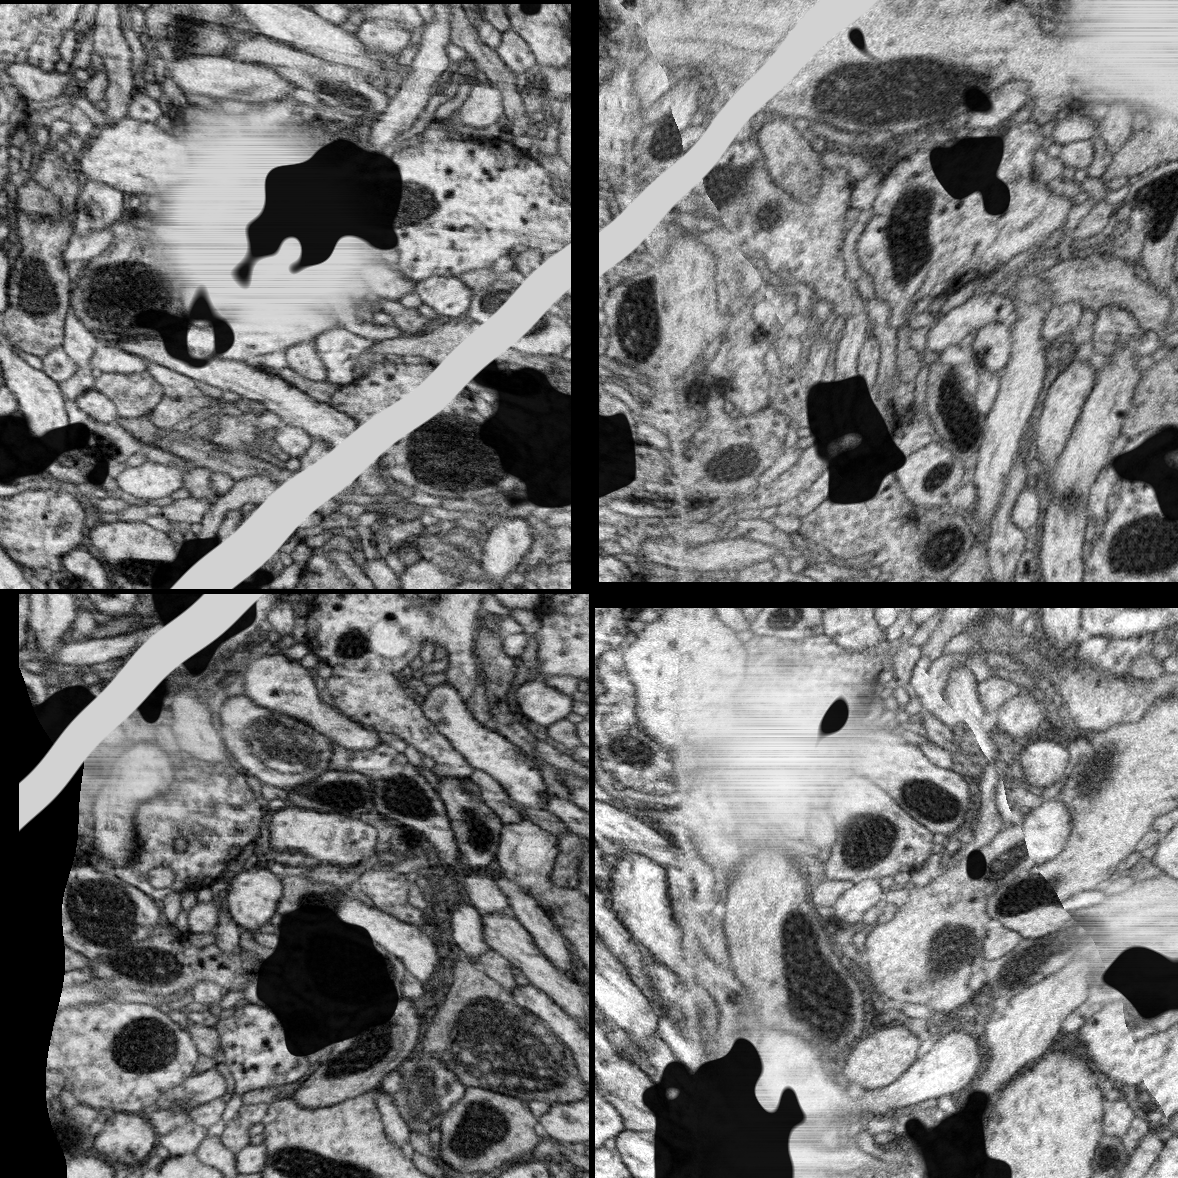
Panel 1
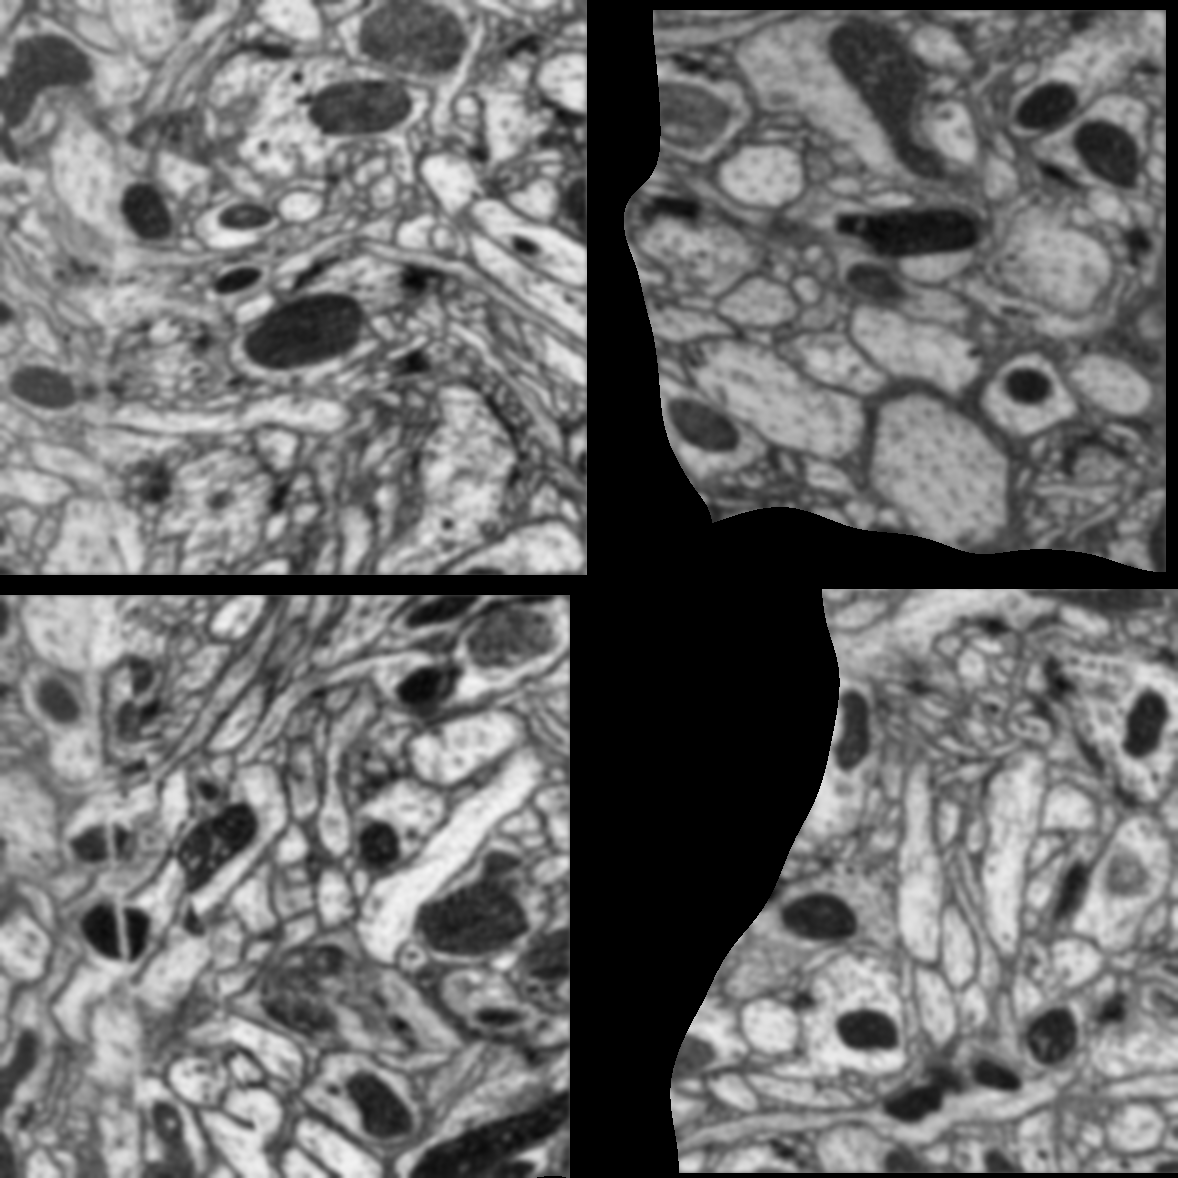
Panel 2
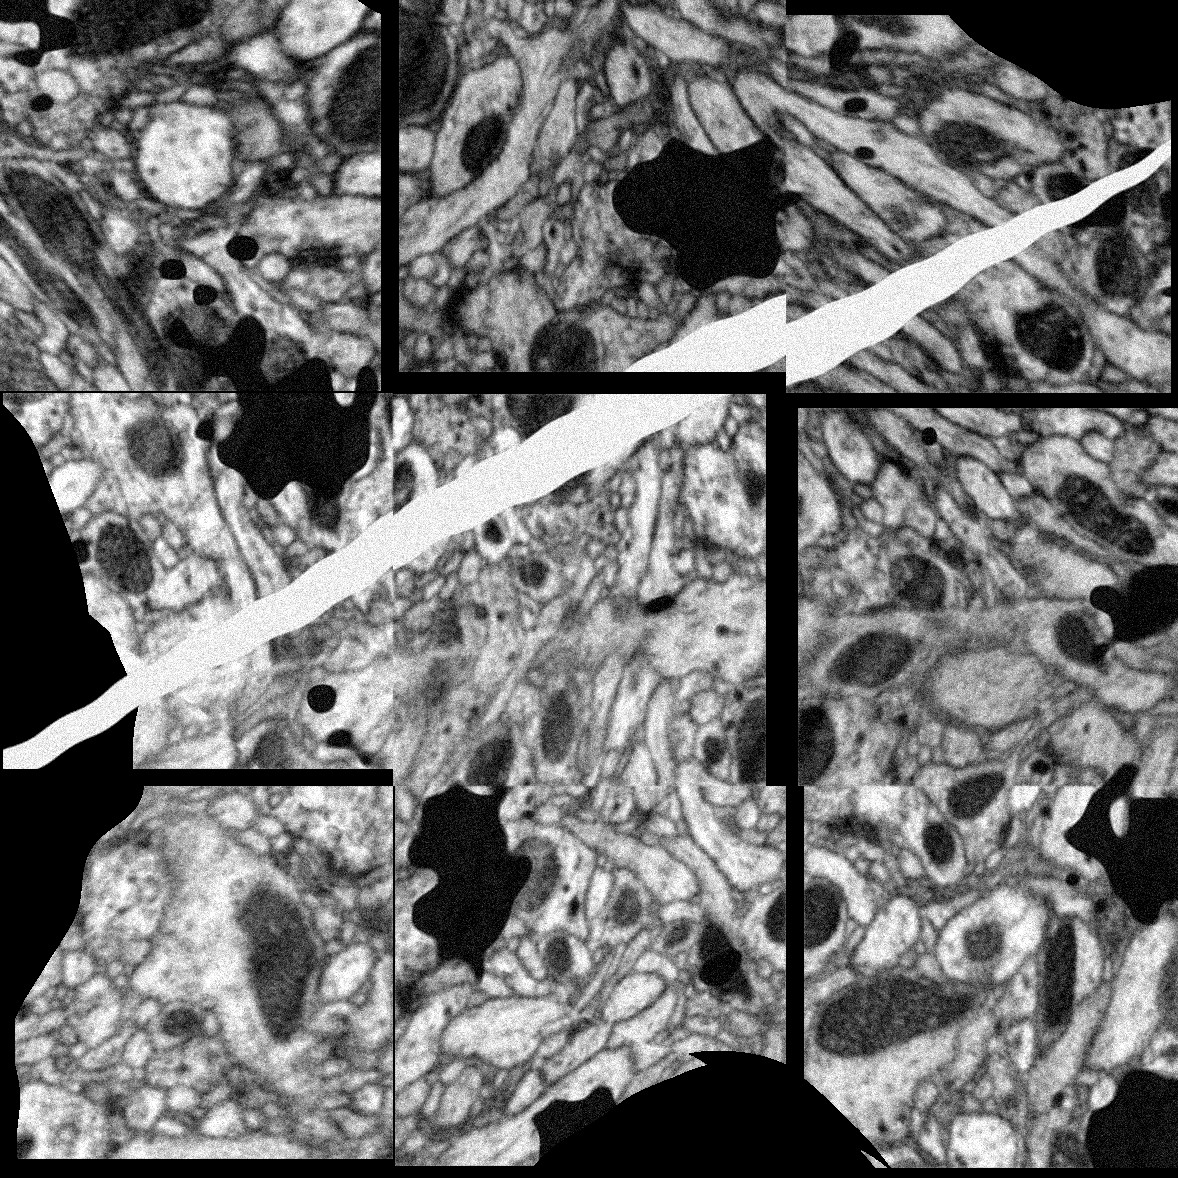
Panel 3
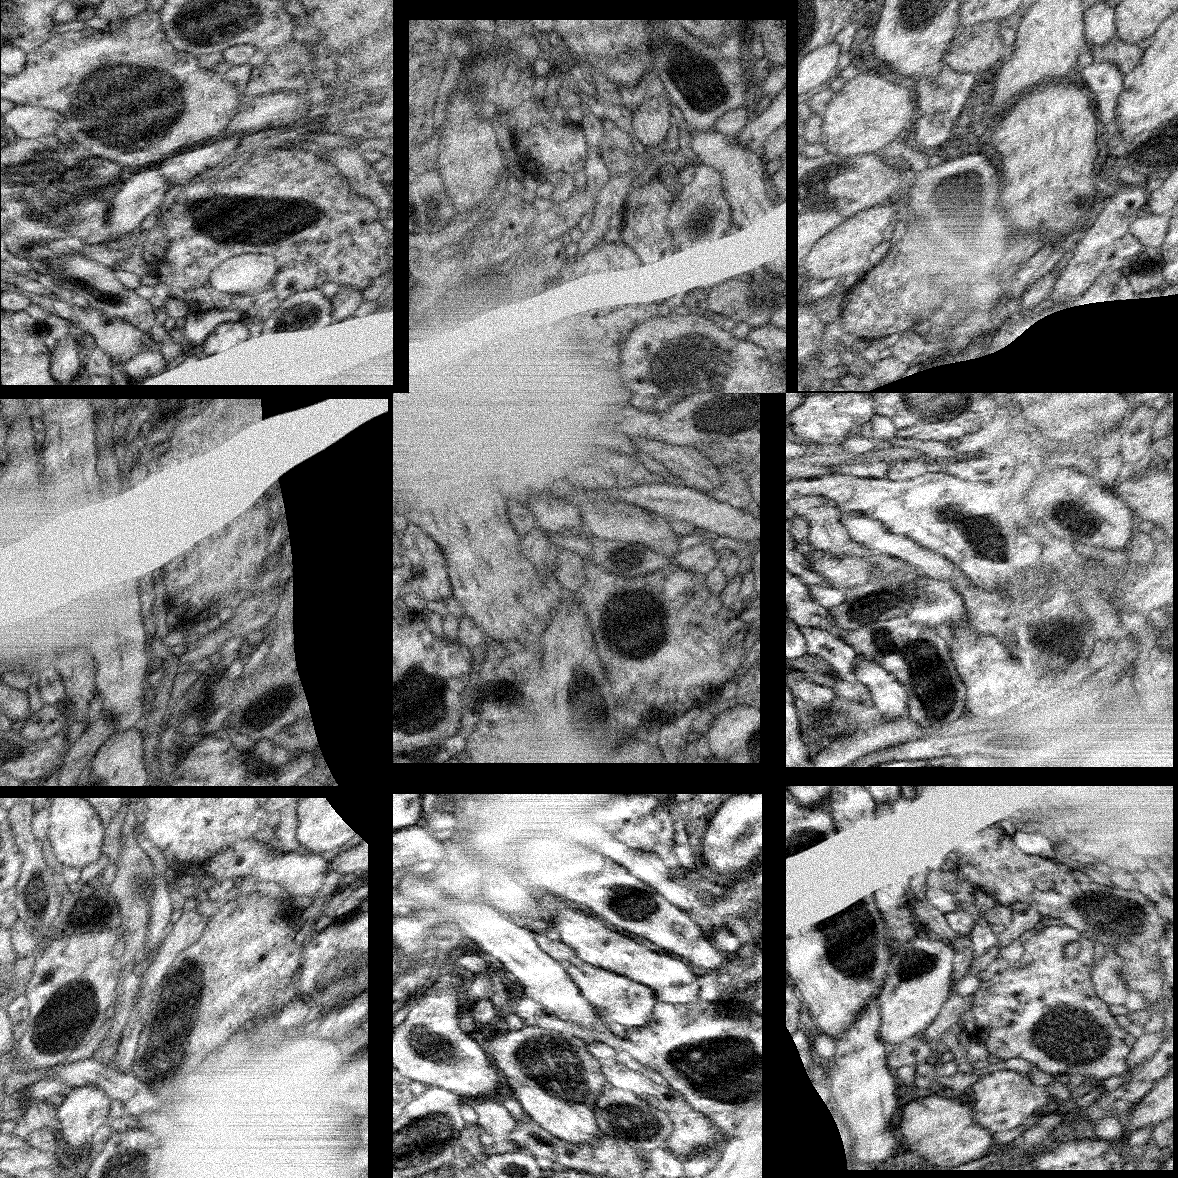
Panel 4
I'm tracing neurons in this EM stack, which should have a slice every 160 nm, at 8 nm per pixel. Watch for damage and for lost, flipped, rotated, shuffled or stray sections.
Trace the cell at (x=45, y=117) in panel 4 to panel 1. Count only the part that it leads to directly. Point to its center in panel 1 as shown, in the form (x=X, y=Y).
(x=386, y=38)

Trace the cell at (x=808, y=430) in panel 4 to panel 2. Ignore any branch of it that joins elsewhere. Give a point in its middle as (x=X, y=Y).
(x=199, y=672)

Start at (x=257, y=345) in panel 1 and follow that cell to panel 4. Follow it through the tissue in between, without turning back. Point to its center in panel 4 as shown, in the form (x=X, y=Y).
(x=833, y=948)

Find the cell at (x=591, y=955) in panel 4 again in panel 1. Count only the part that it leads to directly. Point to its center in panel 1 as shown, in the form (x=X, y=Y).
(x=282, y=752)

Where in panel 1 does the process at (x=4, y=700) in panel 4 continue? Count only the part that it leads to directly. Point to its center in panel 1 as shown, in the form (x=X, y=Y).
(x=953, y=328)

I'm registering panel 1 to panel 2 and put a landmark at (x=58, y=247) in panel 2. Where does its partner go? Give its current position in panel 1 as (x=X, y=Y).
(x=718, y=351)

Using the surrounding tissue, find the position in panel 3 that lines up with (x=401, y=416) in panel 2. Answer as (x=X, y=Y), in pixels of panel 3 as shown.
(x=651, y=261)

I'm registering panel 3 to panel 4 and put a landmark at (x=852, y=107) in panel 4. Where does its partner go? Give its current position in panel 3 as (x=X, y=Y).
(x=1071, y=817)

